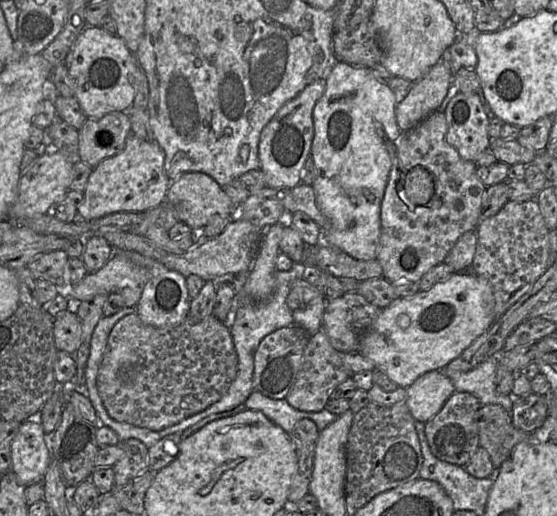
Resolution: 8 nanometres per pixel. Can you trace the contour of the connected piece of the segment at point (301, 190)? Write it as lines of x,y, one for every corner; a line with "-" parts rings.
301,183
284,192
283,206
286,213
302,212
315,221
322,231
327,229
328,221
317,205
312,186

